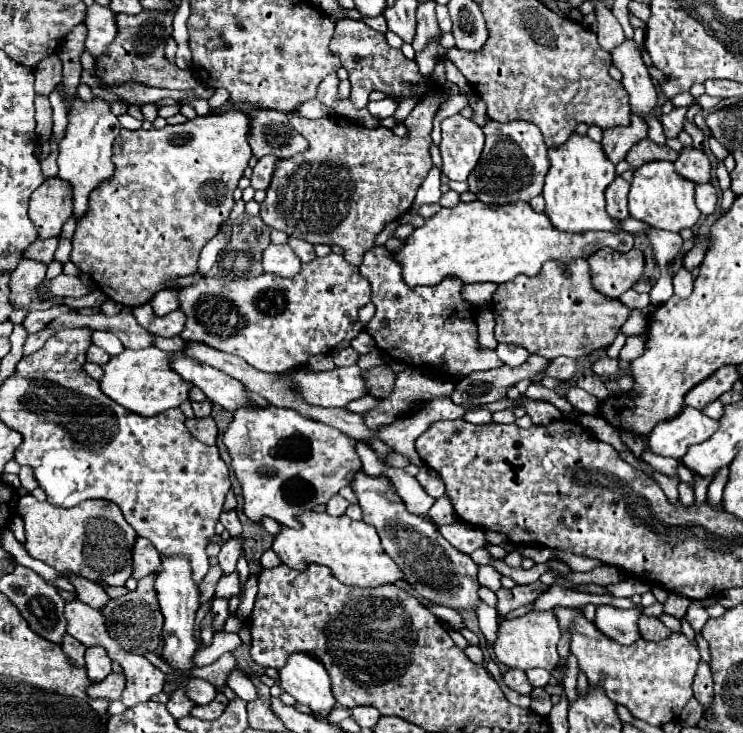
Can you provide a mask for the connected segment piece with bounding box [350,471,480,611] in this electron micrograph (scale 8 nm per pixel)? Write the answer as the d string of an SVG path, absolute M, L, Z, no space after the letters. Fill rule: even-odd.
M356 471L350 481L358 497L358 505L362 507L364 521L374 525L384 551L396 561L396 565L404 571L404 581L414 587L414 591L428 599L430 603L444 605L458 611L476 611L480 605L480 583L478 583L478 565L470 555L454 549L434 527L428 517L418 517L408 513L404 501L398 497L394 485L386 477L370 477L364 471Z

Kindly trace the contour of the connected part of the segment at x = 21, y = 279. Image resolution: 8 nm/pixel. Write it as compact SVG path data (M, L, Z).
M22 257L18 267L10 275L10 301L14 309L34 311L34 309L48 309L52 303L44 303L36 295L36 287L46 279L48 265L36 259Z

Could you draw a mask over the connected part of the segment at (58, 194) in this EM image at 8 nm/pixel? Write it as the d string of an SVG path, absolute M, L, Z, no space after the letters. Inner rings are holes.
M48 177L30 197L30 219L38 227L38 237L58 237L64 221L74 211L72 185L58 177Z

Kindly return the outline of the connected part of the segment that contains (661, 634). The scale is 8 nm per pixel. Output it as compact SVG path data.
M642 617L640 619L640 633L646 641L662 641L670 637L670 629L658 617Z

